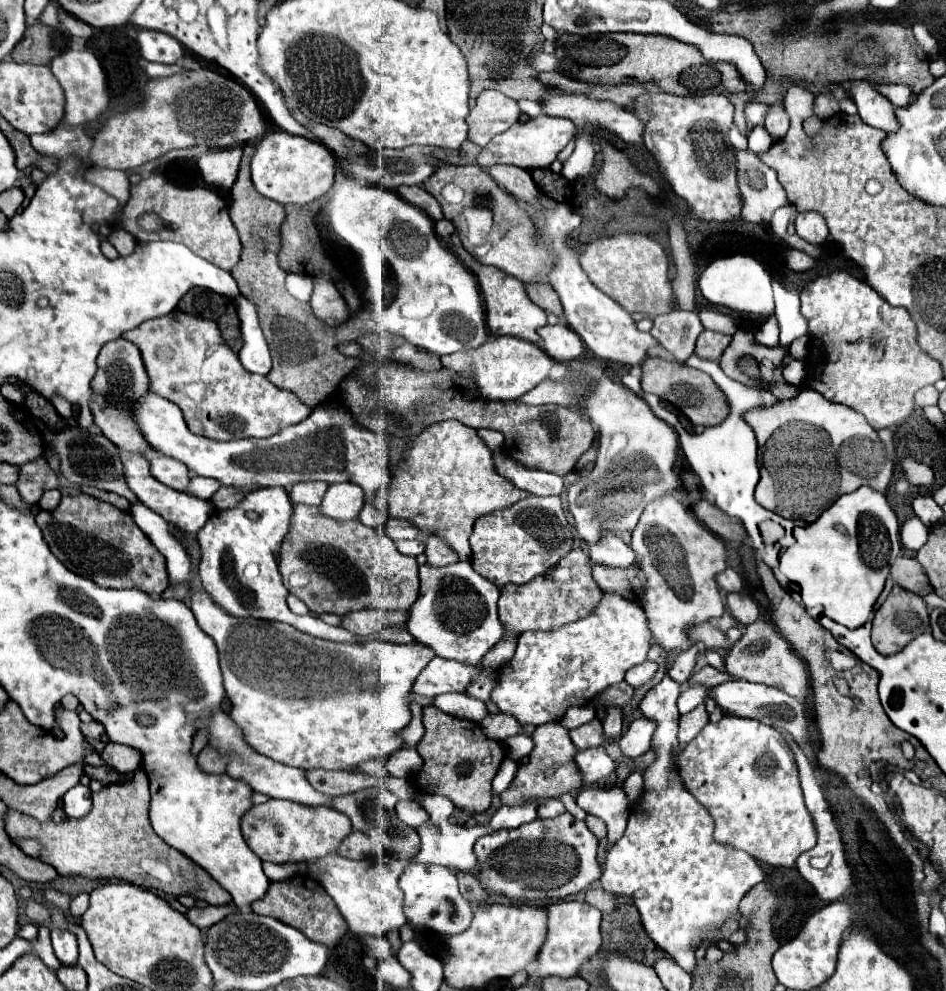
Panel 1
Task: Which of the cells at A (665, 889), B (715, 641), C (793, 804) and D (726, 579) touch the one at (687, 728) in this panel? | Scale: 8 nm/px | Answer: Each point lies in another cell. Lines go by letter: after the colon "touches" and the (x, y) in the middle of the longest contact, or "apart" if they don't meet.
A: touches (678, 732)
B: apart
C: touches (694, 736)
D: apart

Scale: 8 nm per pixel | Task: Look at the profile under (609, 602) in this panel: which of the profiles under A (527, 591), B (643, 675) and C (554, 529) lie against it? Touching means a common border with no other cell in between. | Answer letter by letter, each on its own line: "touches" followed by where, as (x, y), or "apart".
A: touches (563, 624)
B: touches (633, 666)
C: apart

